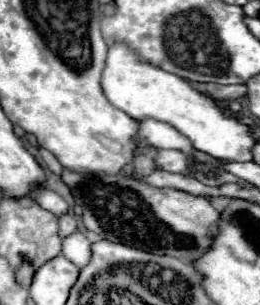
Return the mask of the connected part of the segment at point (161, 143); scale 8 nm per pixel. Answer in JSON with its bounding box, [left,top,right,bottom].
[139,119,217,161]

